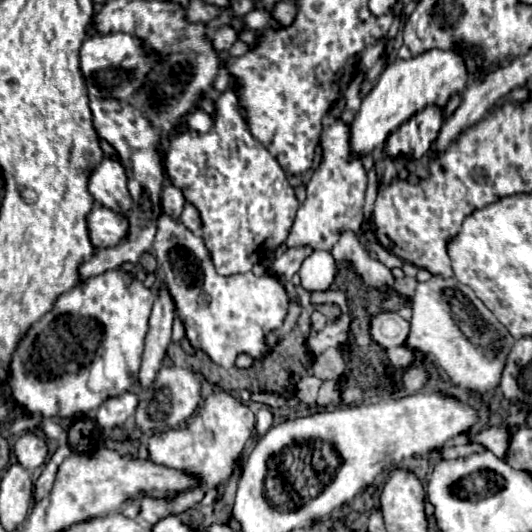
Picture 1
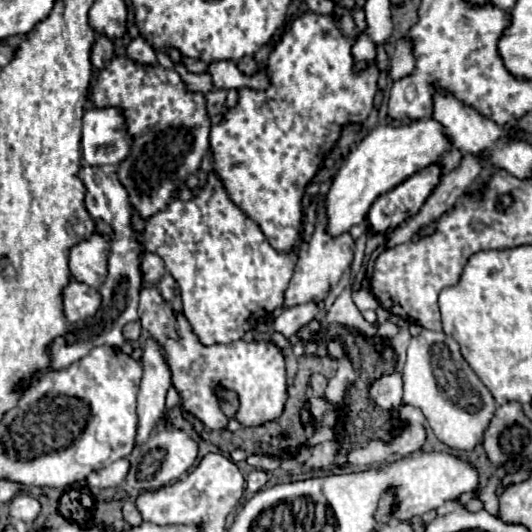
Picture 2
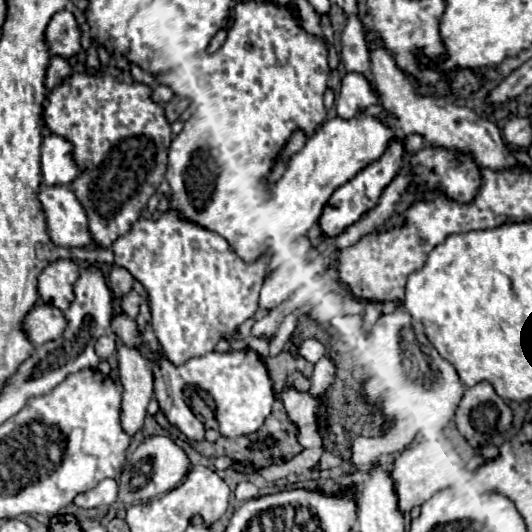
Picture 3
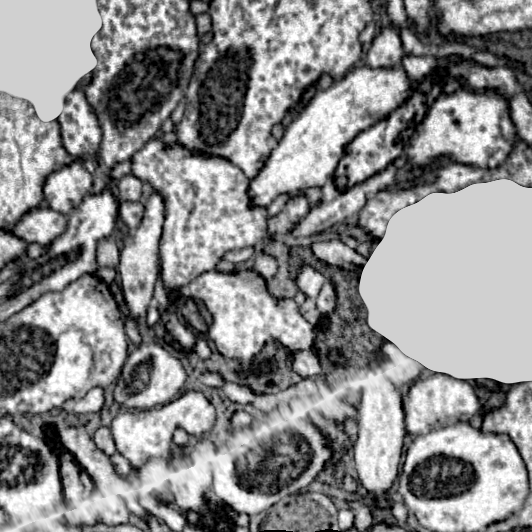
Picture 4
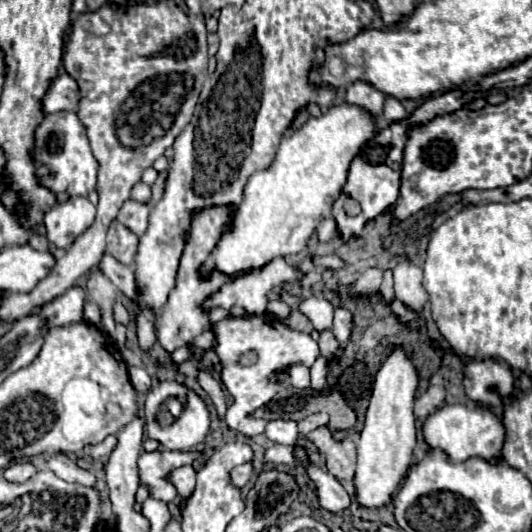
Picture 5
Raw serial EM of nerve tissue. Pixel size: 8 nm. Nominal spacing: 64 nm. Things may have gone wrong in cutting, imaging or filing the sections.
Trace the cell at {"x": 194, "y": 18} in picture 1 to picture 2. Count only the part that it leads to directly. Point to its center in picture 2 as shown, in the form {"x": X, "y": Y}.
{"x": 202, "y": 83}

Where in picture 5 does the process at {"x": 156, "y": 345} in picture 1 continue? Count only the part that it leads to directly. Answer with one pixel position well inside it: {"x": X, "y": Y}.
{"x": 263, "y": 64}

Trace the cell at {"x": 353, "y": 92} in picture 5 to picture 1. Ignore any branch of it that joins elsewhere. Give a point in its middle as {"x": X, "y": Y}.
{"x": 450, "y": 9}

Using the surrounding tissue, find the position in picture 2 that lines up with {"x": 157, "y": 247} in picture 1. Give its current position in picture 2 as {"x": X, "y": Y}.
{"x": 140, "y": 319}

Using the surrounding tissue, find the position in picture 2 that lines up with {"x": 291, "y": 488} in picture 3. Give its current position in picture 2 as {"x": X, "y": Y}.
{"x": 305, "y": 483}

